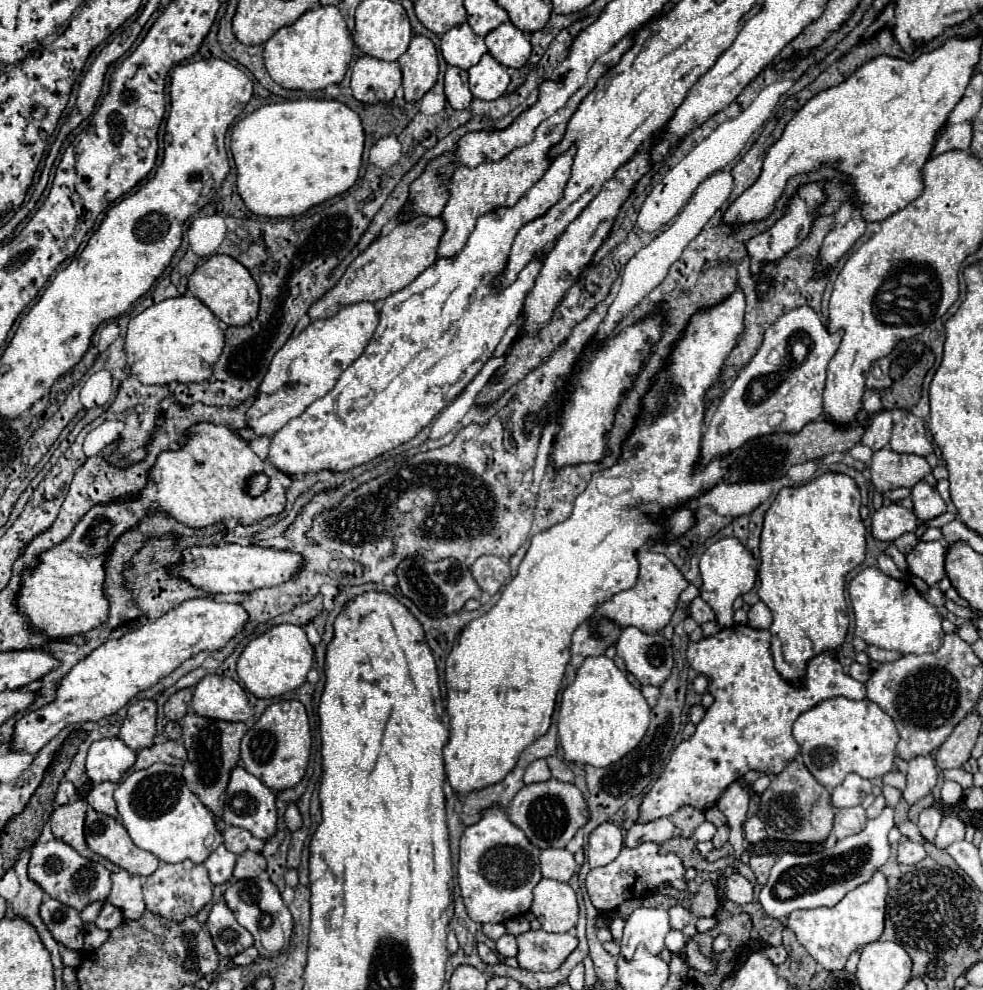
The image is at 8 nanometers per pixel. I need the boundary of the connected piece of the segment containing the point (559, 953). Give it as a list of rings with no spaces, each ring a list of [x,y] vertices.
[[[527,931],[519,935],[519,967],[529,971],[555,971],[567,955],[577,947],[571,933]]]

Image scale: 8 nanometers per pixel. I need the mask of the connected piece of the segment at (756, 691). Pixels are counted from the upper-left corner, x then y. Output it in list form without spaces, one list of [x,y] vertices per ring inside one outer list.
[[[733,625],[699,643],[689,643],[687,661],[709,679],[709,693],[715,697],[715,703],[705,711],[693,737],[671,753],[665,771],[645,793],[639,805],[639,819],[643,823],[671,817],[683,805],[705,811],[719,801],[733,781],[751,769],[773,775],[781,773],[801,751],[791,733],[793,721],[801,713],[837,695],[847,699],[865,699],[867,695],[865,685],[845,675],[839,661],[829,653],[809,661],[807,685],[803,689],[793,687],[773,667],[769,631],[749,625]]]

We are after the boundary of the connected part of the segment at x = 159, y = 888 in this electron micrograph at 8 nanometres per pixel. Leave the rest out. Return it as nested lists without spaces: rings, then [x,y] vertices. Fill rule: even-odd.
[[[181,861],[175,865],[161,863],[159,869],[145,879],[143,895],[149,911],[165,915],[167,919],[183,919],[187,915],[197,915],[211,901],[213,885],[207,877],[205,865],[197,865],[193,861]]]

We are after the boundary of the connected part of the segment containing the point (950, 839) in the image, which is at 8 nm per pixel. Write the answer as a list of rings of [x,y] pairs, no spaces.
[[[945,817],[939,831],[937,831],[937,837],[935,837],[933,845],[939,847],[939,849],[945,849],[951,843],[961,841],[963,837],[965,837],[965,823],[959,821],[957,817]]]

